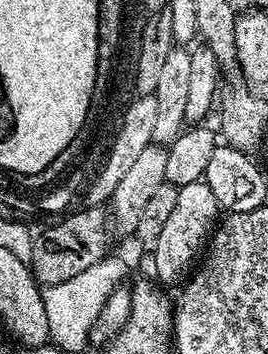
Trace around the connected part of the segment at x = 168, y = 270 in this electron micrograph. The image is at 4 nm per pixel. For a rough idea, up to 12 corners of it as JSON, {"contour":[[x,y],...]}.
{"contour":[[204,181],[180,188],[151,247],[156,282],[180,284],[218,223]]}

